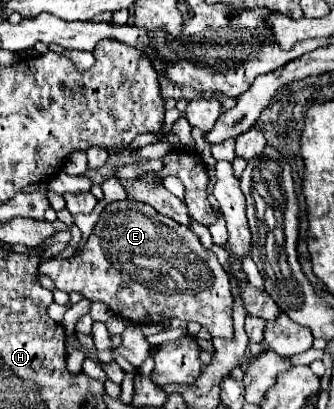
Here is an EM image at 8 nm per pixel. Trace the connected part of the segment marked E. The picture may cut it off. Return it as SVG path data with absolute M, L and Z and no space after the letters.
M121 199L109 203L103 211L99 221L93 227L93 233L85 241L81 253L59 259L47 257L39 265L39 275L47 275L53 279L55 287L65 293L79 291L89 301L105 303L115 315L135 323L135 325L151 325L161 323L167 319L181 319L185 323L195 321L205 327L211 337L231 339L233 337L233 319L231 319L231 285L229 275L217 261L211 249L205 249L197 235L191 233L185 225L171 221L171 217L163 217L151 205Z

